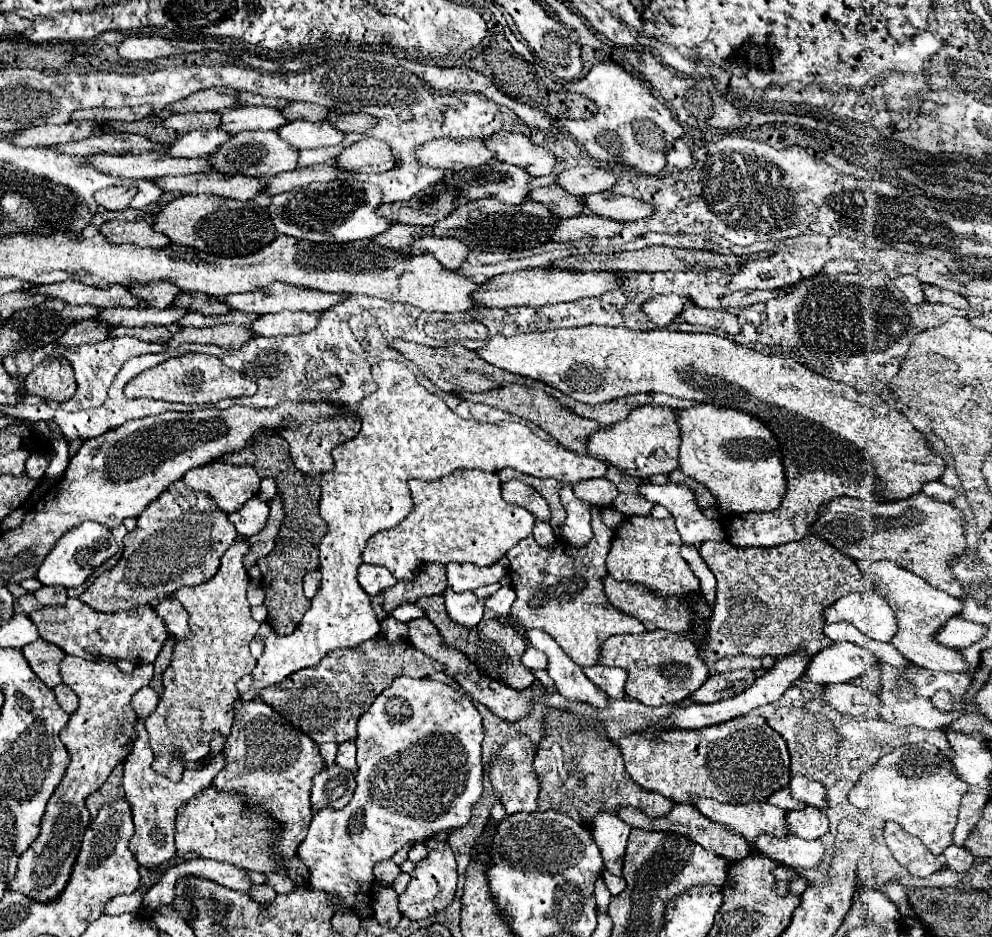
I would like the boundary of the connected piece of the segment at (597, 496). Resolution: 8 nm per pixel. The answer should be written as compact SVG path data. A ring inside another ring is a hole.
M592 478L592 480L582 480L572 484L574 494L580 500L598 504L598 506L610 506L614 502L614 498L618 496L618 490L612 482L608 482L606 478Z

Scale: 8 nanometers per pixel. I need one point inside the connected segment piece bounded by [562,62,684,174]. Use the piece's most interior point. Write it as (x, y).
(630, 121)

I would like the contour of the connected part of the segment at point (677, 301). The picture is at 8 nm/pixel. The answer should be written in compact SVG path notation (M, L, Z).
M676 294L656 296L644 304L644 312L656 326L662 328L674 322L680 316L680 312L686 308L686 304L690 304L690 300L684 296L676 296Z

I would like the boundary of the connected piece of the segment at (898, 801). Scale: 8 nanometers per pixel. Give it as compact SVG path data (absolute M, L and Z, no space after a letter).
M920 742L894 748L858 780L848 794L848 800L852 802L852 808L856 808L850 818L864 824L870 832L870 860L862 863L896 861L883 838L883 826L888 821L898 822L906 832L920 838L932 854L942 854L952 844L960 800L966 794L968 784L952 776L950 768L950 760L936 746Z

